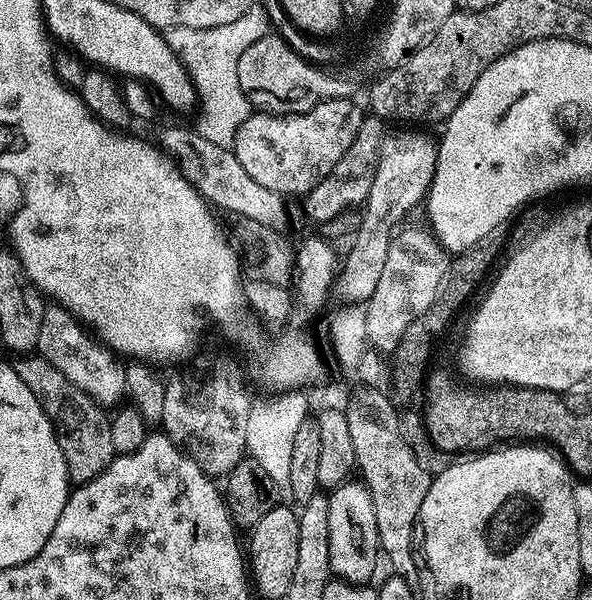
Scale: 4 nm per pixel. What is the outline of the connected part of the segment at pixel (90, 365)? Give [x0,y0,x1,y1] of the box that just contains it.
[37,304,127,408]

